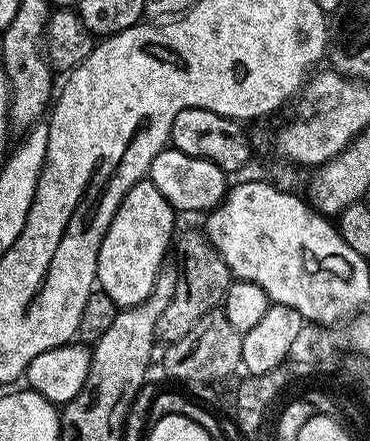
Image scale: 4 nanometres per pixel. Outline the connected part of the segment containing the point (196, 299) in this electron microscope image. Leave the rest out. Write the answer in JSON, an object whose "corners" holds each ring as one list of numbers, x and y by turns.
{"corners":[[200,229,185,230,176,235,175,258,179,263,179,273,175,284,175,296,171,296,171,304,159,316,157,338,168,344,187,336,208,310,218,309,225,301,225,293,231,283,231,275,227,264,219,256,219,252,211,244,211,240]]}

